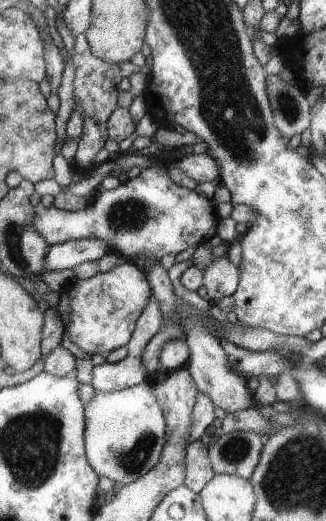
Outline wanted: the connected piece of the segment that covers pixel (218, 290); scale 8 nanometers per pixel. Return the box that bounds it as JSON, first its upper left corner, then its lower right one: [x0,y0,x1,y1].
[204,255,241,304]

